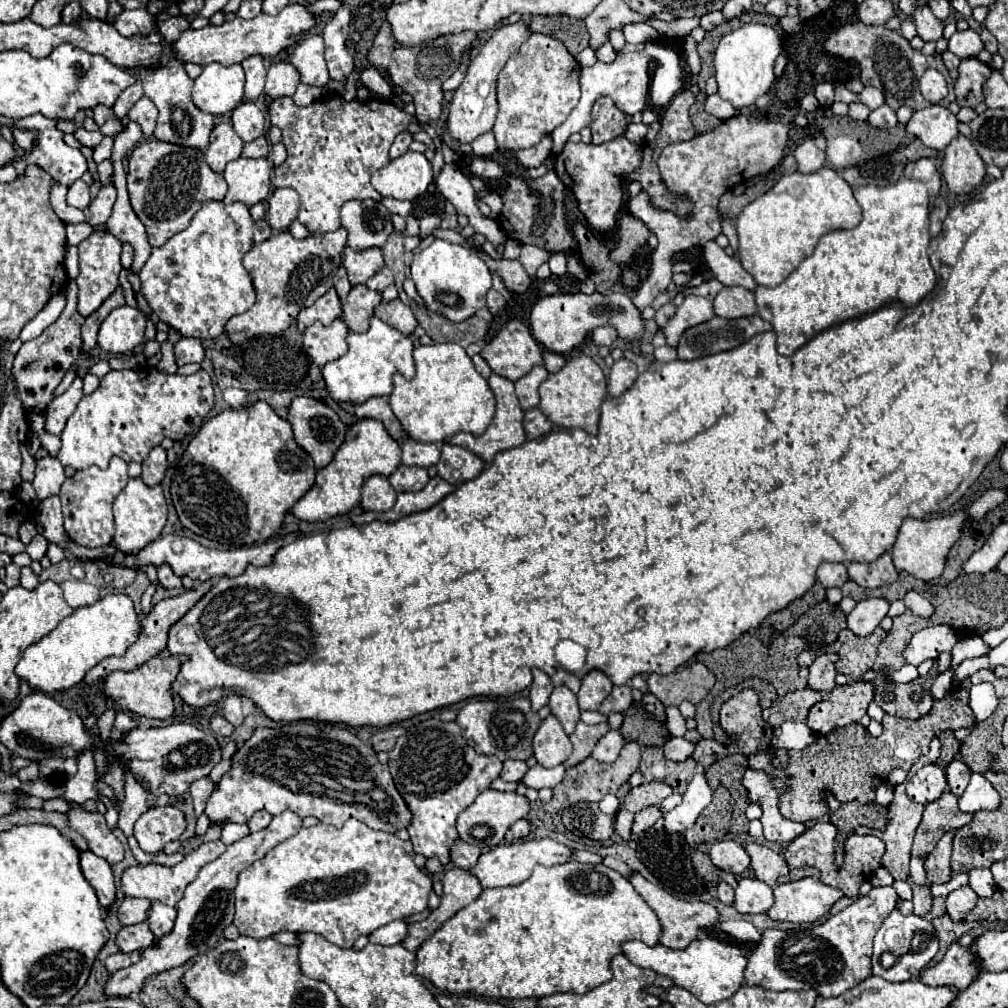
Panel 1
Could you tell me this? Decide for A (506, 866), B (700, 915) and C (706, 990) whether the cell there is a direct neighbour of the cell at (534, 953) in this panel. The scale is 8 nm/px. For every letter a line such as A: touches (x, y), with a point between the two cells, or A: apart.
A: touches (528, 877)
B: touches (646, 904)
C: touches (637, 940)

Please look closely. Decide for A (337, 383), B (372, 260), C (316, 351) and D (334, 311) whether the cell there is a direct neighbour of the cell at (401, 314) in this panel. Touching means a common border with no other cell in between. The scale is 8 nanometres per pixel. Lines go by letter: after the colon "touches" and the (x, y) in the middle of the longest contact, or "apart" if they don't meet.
A: touches (393, 326)
B: apart
C: apart
D: apart

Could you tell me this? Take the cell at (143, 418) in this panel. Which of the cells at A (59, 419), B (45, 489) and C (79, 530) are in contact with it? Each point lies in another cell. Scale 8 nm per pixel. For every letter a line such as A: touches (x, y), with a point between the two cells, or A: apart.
A: touches (71, 414)
B: touches (59, 460)
C: touches (108, 463)

